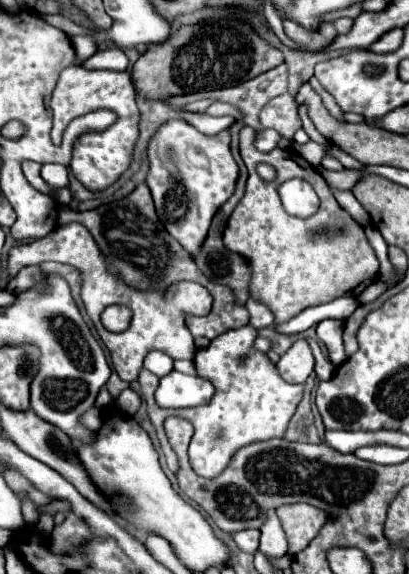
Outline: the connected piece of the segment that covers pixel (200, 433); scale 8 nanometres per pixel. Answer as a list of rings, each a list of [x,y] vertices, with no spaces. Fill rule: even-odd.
[[[247,324],[243,328],[223,332],[221,336],[211,340],[207,348],[197,350],[194,358],[197,375],[215,386],[215,394],[207,406],[183,410],[167,410],[157,406],[153,398],[157,390],[157,376],[151,374],[149,370],[141,370],[139,374],[141,396],[147,402],[149,418],[157,430],[159,440],[163,442],[163,454],[167,458],[167,466],[171,472],[177,472],[177,454],[171,450],[171,444],[163,430],[163,422],[169,416],[181,416],[193,422],[195,434],[189,446],[189,460],[193,470],[203,478],[217,478],[221,470],[229,464],[231,456],[243,446],[257,440],[283,438],[287,424],[303,398],[303,384],[285,382],[279,376],[277,366],[267,358],[267,354],[255,350],[253,346],[255,338],[257,330],[251,324]]]

